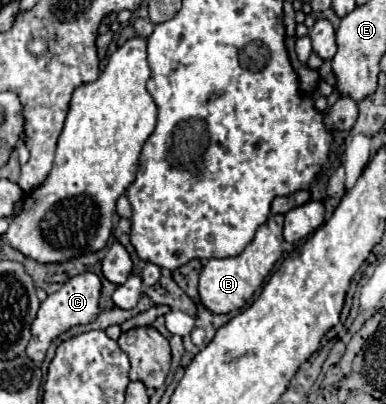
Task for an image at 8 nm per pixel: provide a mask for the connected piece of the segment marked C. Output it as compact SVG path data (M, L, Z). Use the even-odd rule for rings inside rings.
M95 273L77 275L75 279L69 279L59 291L51 293L41 303L37 317L31 325L31 341L27 345L27 357L35 361L35 365L41 365L45 359L45 351L55 337L59 337L63 331L67 331L73 325L91 323L91 319L95 319L95 315L99 313L99 293L101 293L101 281Z

